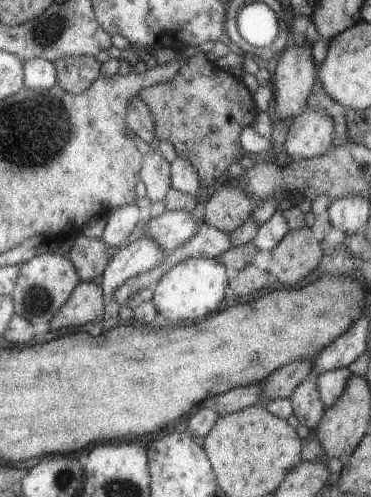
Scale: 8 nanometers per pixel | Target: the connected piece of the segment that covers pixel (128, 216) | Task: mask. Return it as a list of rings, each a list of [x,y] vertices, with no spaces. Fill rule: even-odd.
[[[131,203],[131,205],[121,205],[114,212],[108,213],[109,221],[107,221],[105,231],[103,231],[103,235],[100,238],[105,243],[105,246],[107,248],[121,247],[120,245],[134,231],[139,217],[144,212],[140,210],[136,203]]]

